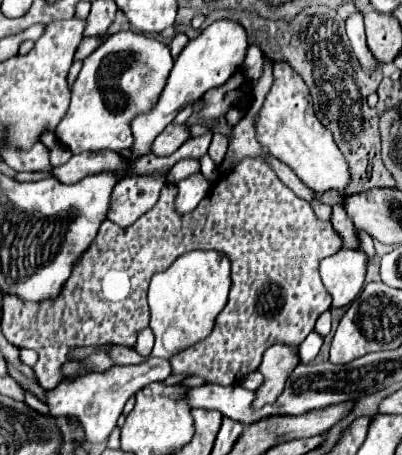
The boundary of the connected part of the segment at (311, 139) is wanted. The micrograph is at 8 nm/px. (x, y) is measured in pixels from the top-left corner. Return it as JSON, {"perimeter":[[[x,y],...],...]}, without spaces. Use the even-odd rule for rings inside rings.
{"perimeter":[[[275,62],[273,66],[273,86],[263,102],[263,110],[255,116],[255,132],[261,146],[285,162],[311,190],[323,192],[329,188],[347,188],[349,170],[345,158],[333,142],[331,132],[315,116],[311,94],[303,78],[287,62]]]}

